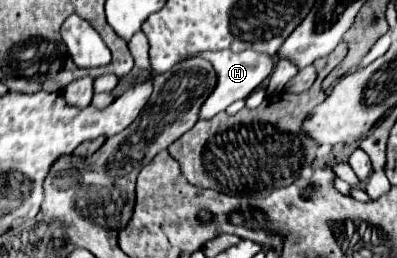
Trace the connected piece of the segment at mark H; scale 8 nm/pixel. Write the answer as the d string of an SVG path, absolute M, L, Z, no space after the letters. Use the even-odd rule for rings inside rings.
M230 49L203 51L194 54L192 57L203 57L203 59L211 61L215 71L217 71L217 85L215 85L215 89L211 91L211 95L203 101L203 105L199 109L199 119L201 121L215 117L219 111L225 111L233 101L245 99L273 71L273 59L269 55L255 53L255 51L243 51L243 53L233 53Z

